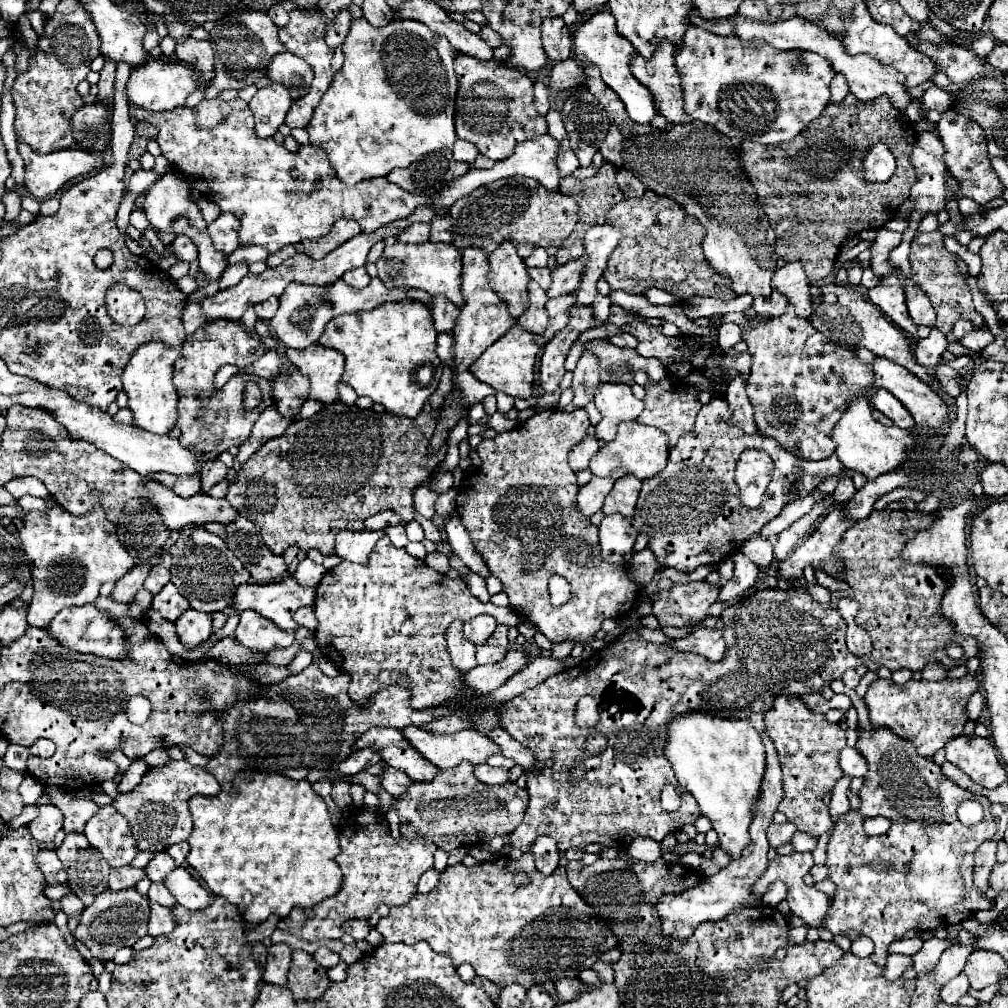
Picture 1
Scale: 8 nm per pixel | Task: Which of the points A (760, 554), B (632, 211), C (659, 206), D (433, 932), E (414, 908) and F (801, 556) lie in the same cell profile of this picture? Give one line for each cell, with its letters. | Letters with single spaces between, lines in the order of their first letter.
A
B C
D E
F

